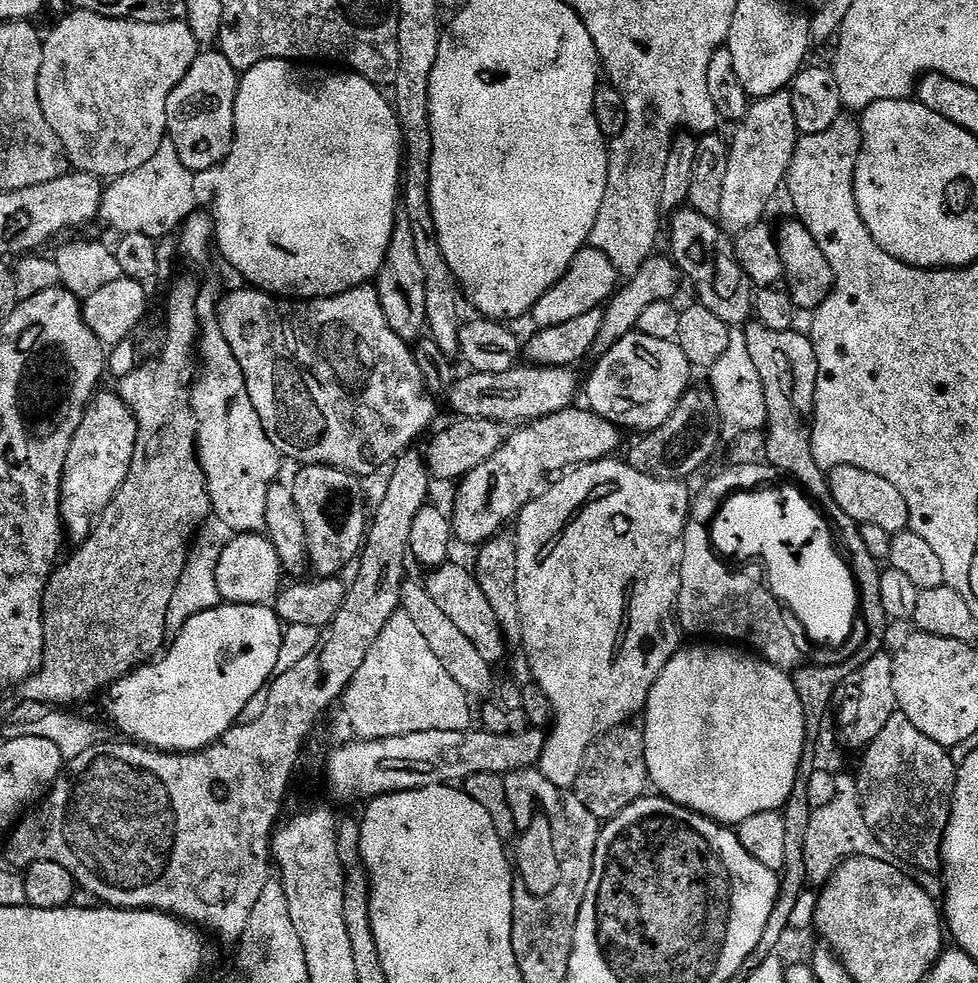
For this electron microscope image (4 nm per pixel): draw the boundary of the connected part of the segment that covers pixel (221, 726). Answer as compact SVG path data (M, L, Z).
M221 602L216 608L206 610L202 614L194 614L194 618L190 618L190 622L186 622L186 626L182 626L182 630L175 633L173 640L176 641L173 644L171 641L167 645L166 651L159 659L144 664L142 667L137 668L136 671L131 672L129 676L123 676L117 684L113 684L111 688L107 689L108 716L112 719L113 726L124 735L121 737L137 744L155 748L157 752L198 752L202 748L209 748L211 744L216 743L220 737L226 735L237 723L239 715L242 714L246 704L250 702L250 698L253 698L254 694L265 691L266 685L275 677L275 666L278 663L284 631L285 629L276 614L275 607L268 604L230 604Z

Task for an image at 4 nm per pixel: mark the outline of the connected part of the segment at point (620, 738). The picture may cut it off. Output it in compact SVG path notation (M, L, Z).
M621 726L610 730L601 740L591 744L578 774L574 789L578 802L582 802L582 806L586 806L586 810L601 822L622 814L626 806L640 799L650 788L644 734L639 727L632 727Z

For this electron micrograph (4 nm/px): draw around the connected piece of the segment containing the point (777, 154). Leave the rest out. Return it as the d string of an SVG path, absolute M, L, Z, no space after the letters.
M787 91L776 92L772 96L759 97L749 107L748 113L739 121L740 129L730 136L728 149L728 165L726 166L726 179L722 186L722 210L718 217L718 223L725 232L739 234L750 230L755 224L765 219L764 211L768 203L776 196L776 191L783 189L786 177L790 170L790 162L794 158L794 150L798 133L794 122L794 110L792 109L792 97Z

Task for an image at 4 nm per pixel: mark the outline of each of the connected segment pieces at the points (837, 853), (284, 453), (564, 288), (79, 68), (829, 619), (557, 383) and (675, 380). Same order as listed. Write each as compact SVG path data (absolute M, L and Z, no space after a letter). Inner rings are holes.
M837 775L837 793L822 809L813 809L810 826L806 830L806 874L808 884L823 886L831 878L834 870L844 860L855 856L873 856L879 860L885 859L884 847L870 830L864 817L864 807L860 804L860 791L856 785L856 776Z
M371 283L362 284L337 296L303 302L273 296L270 292L262 292L259 288L251 286L240 287L244 288L230 293L225 300L223 297L219 301L216 313L222 326L222 334L226 334L226 342L230 342L230 350L234 350L234 358L238 358L238 366L242 366L242 374L246 378L246 390L250 390L250 402L254 402L254 410L258 410L258 418L262 418L262 426L281 457L288 459L289 456L290 459L297 460L297 465L300 466L325 464L367 478L374 475L379 468L387 469L397 456L409 451L415 445L412 443L431 426L436 416L437 397L430 391L409 341L398 338L398 334L390 330L390 322L386 322L382 314L382 302Z
M586 246L570 262L566 274L532 307L530 320L537 329L559 327L564 322L573 321L587 311L594 311L607 305L618 291L618 273L616 268L597 248Z
M79 10L69 13L53 26L49 36L47 33L43 37L42 70L38 74L42 114L50 122L50 130L58 134L75 171L101 178L125 176L138 170L138 166L146 166L166 142L166 102L196 61L196 39L187 22L180 18L165 24L147 24Z
M764 486L759 490L737 492L729 496L711 522L712 546L721 557L729 561L744 560L747 556L761 556L764 559L764 568L768 571L768 587L791 613L802 632L804 627L803 635L813 645L844 644L856 624L856 616L858 620L857 577L853 576L845 557L832 549L832 532L828 529L827 522L816 513L817 505L799 487L776 487Z
M517 366L502 374L467 373L464 380L453 385L448 396L455 415L469 420L494 421L501 426L516 426L558 414L577 403L576 391L579 388L581 391L582 384L576 381L576 372L571 367L525 367Z
M635 330L595 362L596 369L588 384L586 380L587 407L622 430L633 428L636 434L647 434L664 425L688 391L688 379L694 375L694 369L677 341L646 338L646 334Z

